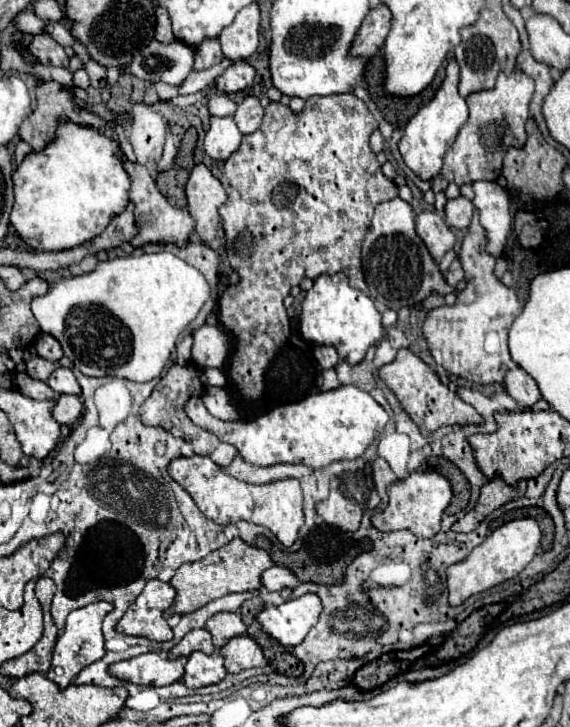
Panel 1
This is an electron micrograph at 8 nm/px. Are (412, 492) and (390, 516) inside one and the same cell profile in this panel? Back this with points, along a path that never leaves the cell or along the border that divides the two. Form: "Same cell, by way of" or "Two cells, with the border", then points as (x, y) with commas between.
Same cell, by way of (393, 502)

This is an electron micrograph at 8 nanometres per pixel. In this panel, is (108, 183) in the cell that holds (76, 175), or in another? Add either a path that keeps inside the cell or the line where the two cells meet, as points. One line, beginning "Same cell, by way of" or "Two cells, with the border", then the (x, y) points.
Same cell, by way of (94, 194)

